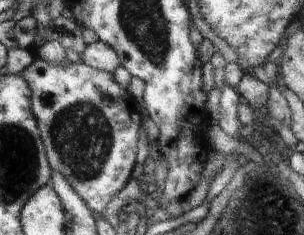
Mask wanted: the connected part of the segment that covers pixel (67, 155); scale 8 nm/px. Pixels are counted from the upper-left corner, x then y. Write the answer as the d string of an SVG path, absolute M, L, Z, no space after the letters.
M40 57L36 60L36 63L29 67L24 73L23 76L29 81L31 90L33 91L33 96L31 97L31 102L33 103L33 112L37 117L39 128L41 131L42 139L47 147L48 159L53 169L54 173L62 174L65 177L65 180L68 180L68 183L74 188L74 191L81 196L85 201L87 206L90 206L90 209L94 212L101 214L103 210L108 209L108 204L114 200L116 194L120 194L126 184L130 182L130 179L134 176L134 168L138 168L138 140L140 140L140 130L142 130L142 112L140 112L140 101L130 92L130 89L122 88L116 80L114 80L114 74L96 69L95 67L89 66L86 62L82 64L73 64L68 65L56 65L49 64L47 61L44 61Z

